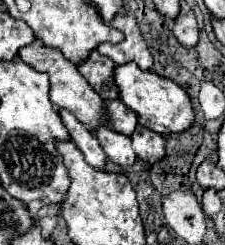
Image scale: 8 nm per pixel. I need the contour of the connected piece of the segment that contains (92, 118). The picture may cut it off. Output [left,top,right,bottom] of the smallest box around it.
[19,39,107,133]

